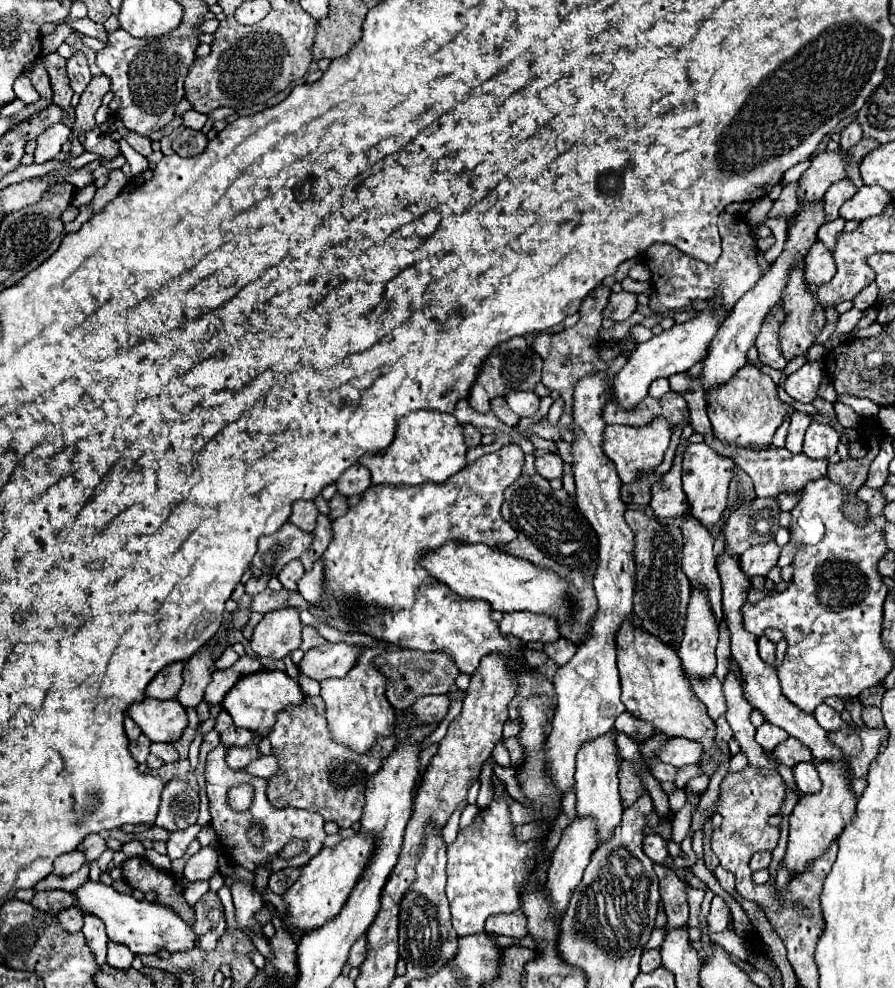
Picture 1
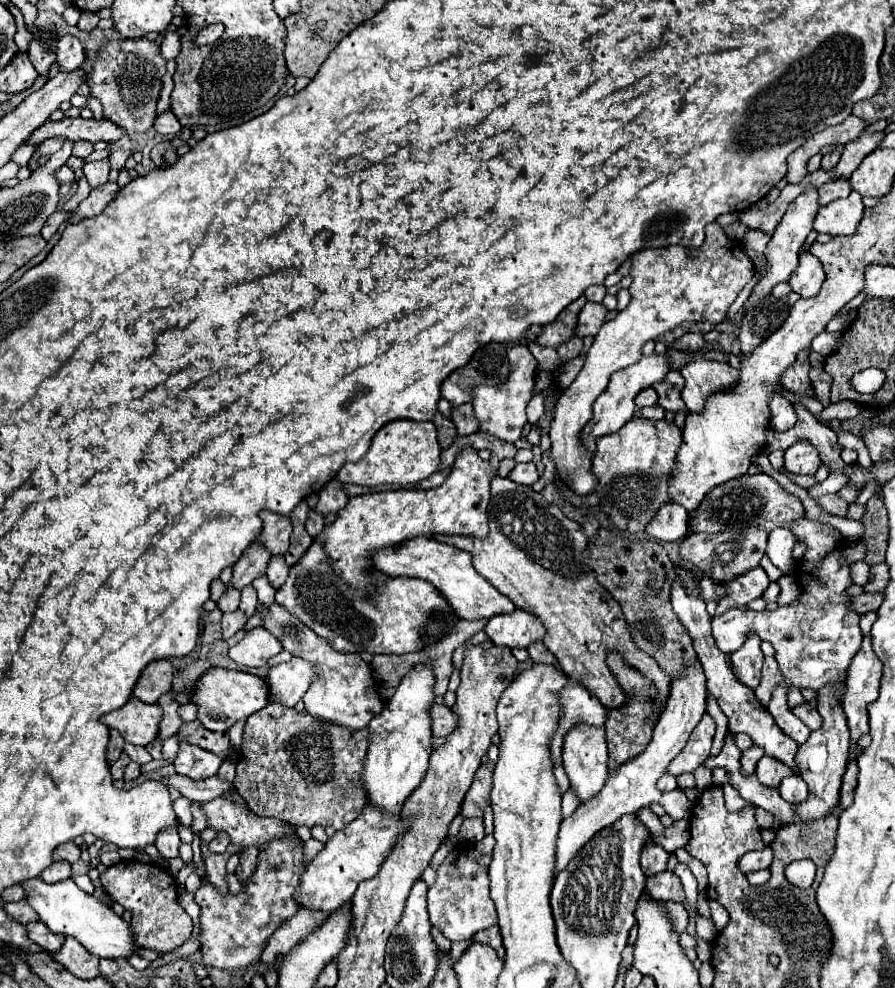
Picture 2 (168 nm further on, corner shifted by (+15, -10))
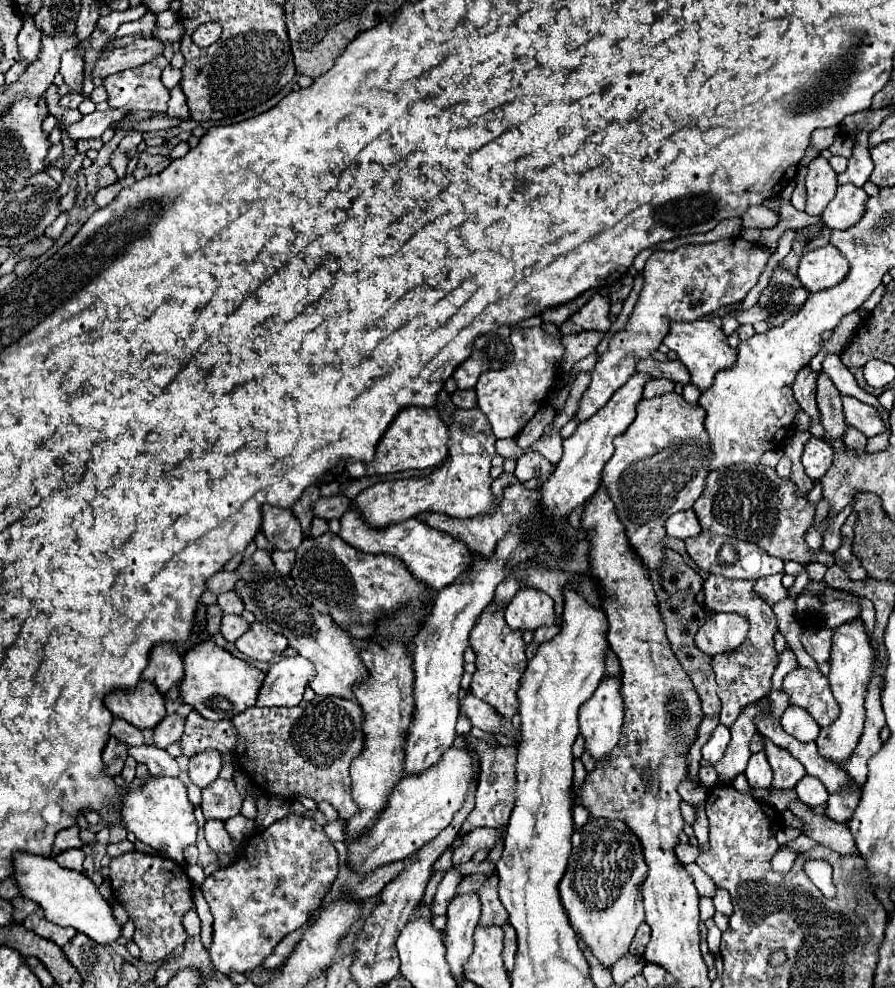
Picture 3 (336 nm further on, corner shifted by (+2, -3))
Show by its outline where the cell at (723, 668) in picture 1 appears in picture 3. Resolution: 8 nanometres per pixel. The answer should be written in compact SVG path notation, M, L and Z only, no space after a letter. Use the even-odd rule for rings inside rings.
M782 572L780 574L774 574L774 576L766 576L766 578L758 578L754 582L754 592L764 600L768 602L770 606L774 606L778 600L786 598L788 596L788 590L782 586Z

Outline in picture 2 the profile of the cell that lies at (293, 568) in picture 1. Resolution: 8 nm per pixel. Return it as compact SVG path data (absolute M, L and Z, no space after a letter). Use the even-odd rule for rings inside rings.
M275 555L275 557L269 561L269 565L267 565L267 577L269 577L269 583L271 583L273 589L279 589L279 587L285 583L285 579L287 579L287 569L289 569L289 567L287 567L283 555Z

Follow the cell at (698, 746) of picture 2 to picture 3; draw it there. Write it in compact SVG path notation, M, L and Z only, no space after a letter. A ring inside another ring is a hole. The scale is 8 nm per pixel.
M718 724L716 730L712 732L710 740L702 746L702 758L716 764L722 758L728 742L730 742L730 730L724 724Z

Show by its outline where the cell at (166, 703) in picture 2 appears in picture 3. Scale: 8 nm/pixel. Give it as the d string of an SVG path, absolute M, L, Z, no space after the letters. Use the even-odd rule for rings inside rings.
M170 714L154 728L154 744L158 748L166 748L172 742L178 742L182 732L184 732L184 718L178 714Z

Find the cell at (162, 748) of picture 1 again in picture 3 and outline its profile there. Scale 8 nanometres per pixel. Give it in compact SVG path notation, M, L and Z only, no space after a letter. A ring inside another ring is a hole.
M116 718L116 720L112 722L110 734L116 736L118 740L126 742L128 746L142 746L142 744L146 744L142 732L140 732L138 728L134 728L132 724L128 724L126 720L120 720L120 718Z

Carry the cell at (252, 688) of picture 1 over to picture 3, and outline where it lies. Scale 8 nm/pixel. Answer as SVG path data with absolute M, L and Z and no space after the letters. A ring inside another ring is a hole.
M212 640L194 646L184 656L184 668L186 668L186 676L180 686L180 698L186 704L194 706L194 710L200 712L206 720L224 720L224 718L230 720L242 714L244 710L252 708L256 704L258 692L266 678L262 670L232 656L224 648L216 646Z

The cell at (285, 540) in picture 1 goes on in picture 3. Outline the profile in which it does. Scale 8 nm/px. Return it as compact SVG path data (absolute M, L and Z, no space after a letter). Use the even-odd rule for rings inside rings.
M218 572L208 580L208 590L212 590L214 594L222 594L228 590L234 590L234 584L238 582L238 572Z

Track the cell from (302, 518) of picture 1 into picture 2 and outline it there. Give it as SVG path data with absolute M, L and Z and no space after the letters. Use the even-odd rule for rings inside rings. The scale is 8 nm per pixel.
M261 511L259 513L263 521L263 529L259 533L259 543L271 553L271 555L283 555L289 547L289 535L291 535L291 521L283 515Z

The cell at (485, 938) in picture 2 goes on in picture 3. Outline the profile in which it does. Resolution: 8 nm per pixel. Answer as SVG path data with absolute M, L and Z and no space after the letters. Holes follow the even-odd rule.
M504 924L502 930L504 930L504 952L502 952L502 956L504 956L506 970L512 972L512 968L514 968L514 954L516 954L516 932L514 932L514 928L510 924Z

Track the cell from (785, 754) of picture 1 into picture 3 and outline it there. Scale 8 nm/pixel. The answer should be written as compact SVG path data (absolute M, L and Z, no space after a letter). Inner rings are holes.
M764 738L764 752L766 752L766 758L768 758L768 762L772 766L772 772L774 772L772 788L790 790L806 774L802 764L798 760L794 760L794 756L790 756L790 752L778 748L768 738Z

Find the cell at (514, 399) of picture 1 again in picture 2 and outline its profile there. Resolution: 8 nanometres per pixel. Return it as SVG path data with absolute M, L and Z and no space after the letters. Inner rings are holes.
M519 343L511 349L507 349L509 357L509 377L505 383L499 385L477 385L473 387L471 393L471 405L479 423L479 431L493 435L497 439L515 443L521 437L521 429L527 423L525 407L529 399L533 397L533 385L535 385L535 369L537 369L537 359L531 355L525 343Z

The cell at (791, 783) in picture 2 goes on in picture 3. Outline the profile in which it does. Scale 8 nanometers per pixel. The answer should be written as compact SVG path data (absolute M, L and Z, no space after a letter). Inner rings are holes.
M808 774L796 784L794 790L796 790L798 798L808 806L818 806L828 800L828 790L824 788L824 784L818 778L812 778Z

